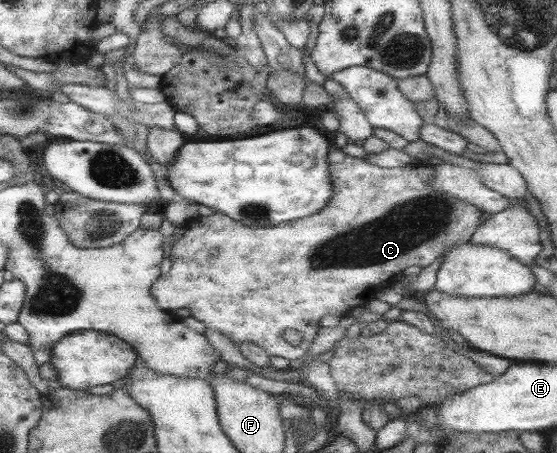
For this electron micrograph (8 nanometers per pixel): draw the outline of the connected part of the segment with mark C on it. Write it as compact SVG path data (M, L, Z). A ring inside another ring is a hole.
M345 156L342 161L328 164L329 177L332 185L332 196L327 205L318 211L315 215L302 217L301 219L290 220L281 225L275 225L263 229L263 227L243 227L234 219L227 217L219 212L214 212L209 216L196 215L185 227L183 237L177 239L171 245L169 271L159 274L157 279L150 285L149 295L161 310L172 313L176 309L186 309L190 317L197 319L206 329L217 331L224 335L233 346L249 343L261 348L267 356L282 357L291 360L303 358L307 355L307 349L310 347L313 339L316 337L318 325L324 315L335 315L342 317L348 311L355 307L363 307L375 294L377 289L381 289L385 283L390 283L406 267L418 265L427 267L437 257L443 255L450 247L470 241L471 234L477 229L479 216L482 214L479 207L455 199L452 195L445 192L434 191L432 186L432 177L434 176L433 165L415 165L413 163L405 164L399 167L379 167L373 165L363 158ZM286 329L292 329L297 334L301 334L301 341L294 348L289 347L282 340L283 332Z

